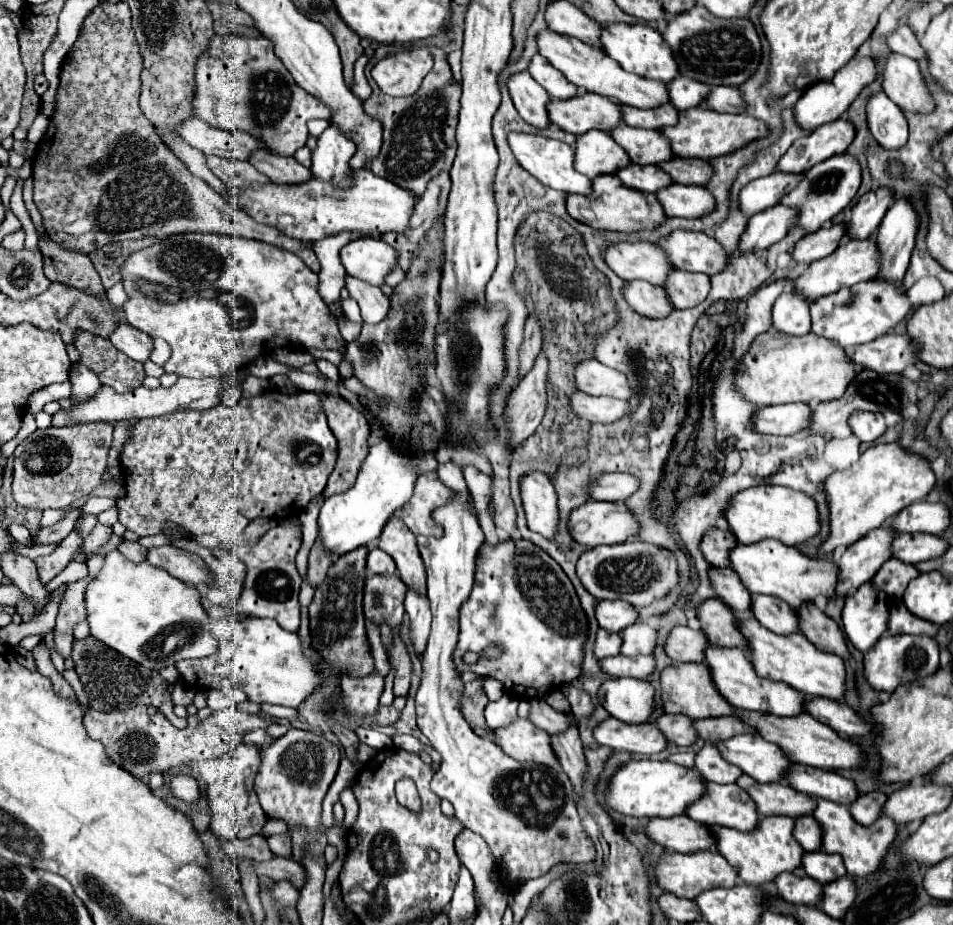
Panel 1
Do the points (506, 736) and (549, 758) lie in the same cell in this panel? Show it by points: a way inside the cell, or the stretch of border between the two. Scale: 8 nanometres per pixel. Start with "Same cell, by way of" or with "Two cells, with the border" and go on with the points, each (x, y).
Same cell, by way of (527, 744)

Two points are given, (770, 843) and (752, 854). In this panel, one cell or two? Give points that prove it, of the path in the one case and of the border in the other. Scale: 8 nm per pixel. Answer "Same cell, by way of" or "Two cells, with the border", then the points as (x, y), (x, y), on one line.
Same cell, by way of (761, 849)

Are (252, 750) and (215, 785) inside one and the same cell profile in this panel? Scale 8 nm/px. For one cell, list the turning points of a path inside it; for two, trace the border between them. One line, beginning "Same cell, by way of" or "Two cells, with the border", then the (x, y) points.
Same cell, by way of (231, 768), (220, 778), (217, 784)

